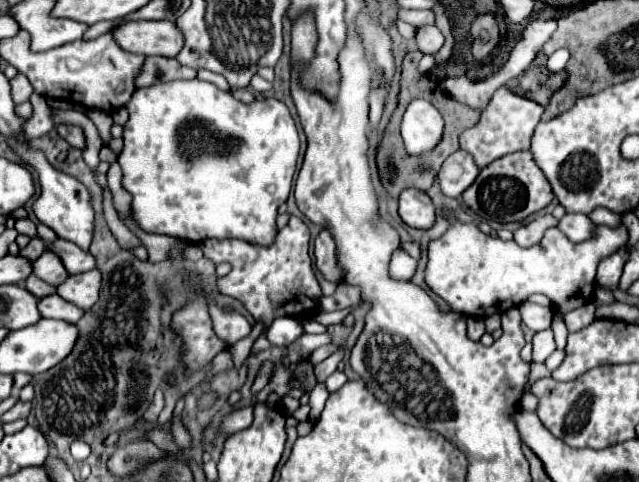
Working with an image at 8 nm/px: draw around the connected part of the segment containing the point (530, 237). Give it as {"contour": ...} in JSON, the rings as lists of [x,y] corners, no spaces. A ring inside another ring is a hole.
{"contour":[[[544,215],[544,217],[538,217],[536,221],[532,221],[530,225],[526,227],[520,227],[518,231],[514,231],[514,241],[520,245],[520,247],[532,247],[536,243],[540,243],[544,231],[548,227],[554,227],[558,221],[552,217],[552,215]]]}

